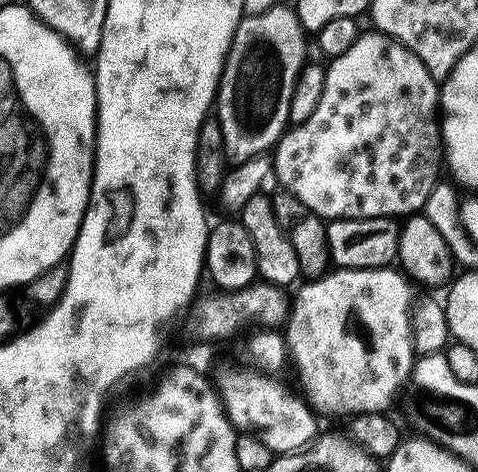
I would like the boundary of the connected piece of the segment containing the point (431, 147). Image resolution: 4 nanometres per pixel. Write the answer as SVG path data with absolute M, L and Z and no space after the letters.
M376 31L362 32L346 53L334 57L328 62L323 83L323 95L319 98L319 104L315 107L314 114L311 115L311 119L307 119L307 123L285 129L271 158L272 172L281 180L280 188L288 193L293 193L310 214L316 214L322 219L344 219L346 221L367 220L372 217L404 219L410 215L420 214L442 176L440 175L441 169L443 173L438 82L430 75L428 67L411 50L400 45L392 37Z

